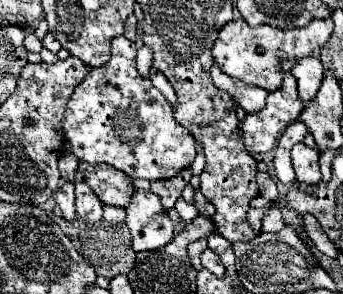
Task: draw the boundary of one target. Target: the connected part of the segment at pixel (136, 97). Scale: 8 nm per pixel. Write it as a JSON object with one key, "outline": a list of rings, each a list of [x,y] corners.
{"outline":[[[117,36],[111,40],[111,60],[101,68],[91,68],[87,80],[79,84],[79,90],[73,92],[67,112],[63,118],[65,138],[71,144],[71,152],[89,164],[109,164],[117,170],[125,172],[131,178],[145,180],[169,180],[175,178],[181,170],[191,166],[197,156],[195,138],[173,120],[173,106],[167,98],[151,84],[149,78],[141,76],[135,66],[137,44],[127,40],[125,36]]]}

